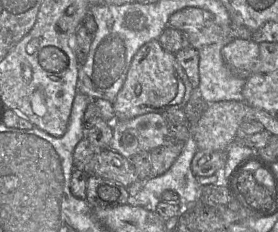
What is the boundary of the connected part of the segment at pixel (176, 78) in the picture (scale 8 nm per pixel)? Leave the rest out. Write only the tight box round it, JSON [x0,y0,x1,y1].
[113,40,192,120]

